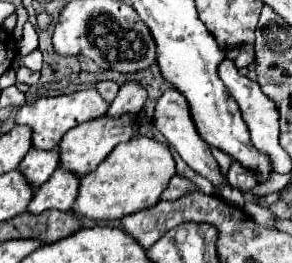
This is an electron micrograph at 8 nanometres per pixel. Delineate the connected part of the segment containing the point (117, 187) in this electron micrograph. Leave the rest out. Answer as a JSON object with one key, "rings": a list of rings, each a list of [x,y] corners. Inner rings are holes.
{"rings":[[[137,135],[127,143],[119,143],[99,167],[79,179],[79,195],[71,207],[75,215],[95,221],[113,221],[135,211],[153,207],[159,195],[167,189],[169,179],[175,175],[175,161],[171,149],[155,139]]]}

